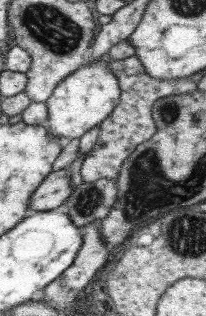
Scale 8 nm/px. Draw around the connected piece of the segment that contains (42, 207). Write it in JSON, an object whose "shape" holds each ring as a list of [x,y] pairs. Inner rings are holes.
{"shape":[[[59,169],[49,172],[27,200],[27,209],[33,211],[49,211],[65,202],[65,198],[73,192],[70,185],[70,172]]]}

